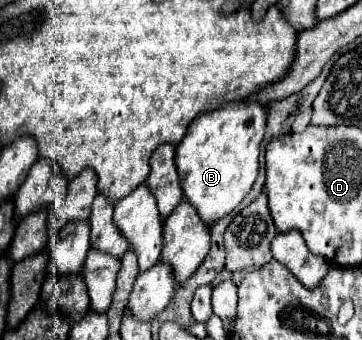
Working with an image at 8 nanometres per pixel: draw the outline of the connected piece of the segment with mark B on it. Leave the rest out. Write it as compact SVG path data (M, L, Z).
M231 100L223 102L217 108L209 108L201 112L189 126L185 138L177 146L177 172L183 186L185 198L197 208L199 216L213 224L215 220L229 214L251 190L257 174L259 174L259 146L263 142L263 134L267 128L267 108L259 102L243 102L243 100Z

